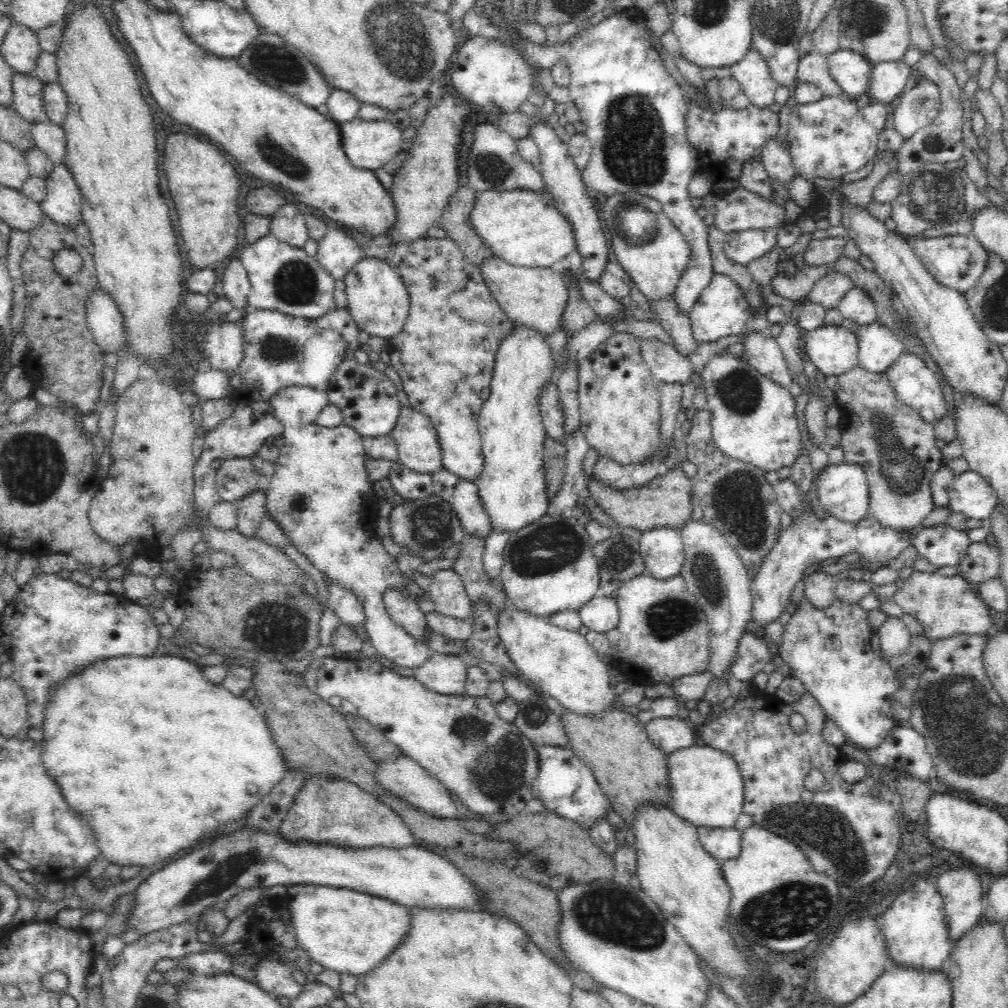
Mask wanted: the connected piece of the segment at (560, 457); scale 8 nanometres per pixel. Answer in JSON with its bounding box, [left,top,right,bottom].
[544,439,566,503]

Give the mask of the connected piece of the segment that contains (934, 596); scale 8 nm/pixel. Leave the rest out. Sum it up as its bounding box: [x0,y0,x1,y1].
[892,572,992,641]

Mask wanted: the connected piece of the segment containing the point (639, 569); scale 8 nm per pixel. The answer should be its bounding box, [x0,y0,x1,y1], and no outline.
[593,530,646,598]

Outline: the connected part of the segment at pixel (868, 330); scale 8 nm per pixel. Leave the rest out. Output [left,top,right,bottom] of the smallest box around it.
[855,321,905,372]

